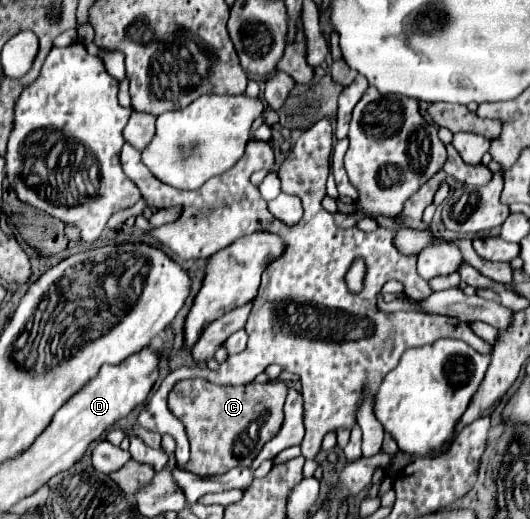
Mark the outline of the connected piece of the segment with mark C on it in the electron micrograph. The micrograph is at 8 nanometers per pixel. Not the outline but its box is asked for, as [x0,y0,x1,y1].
[169,378,287,476]

